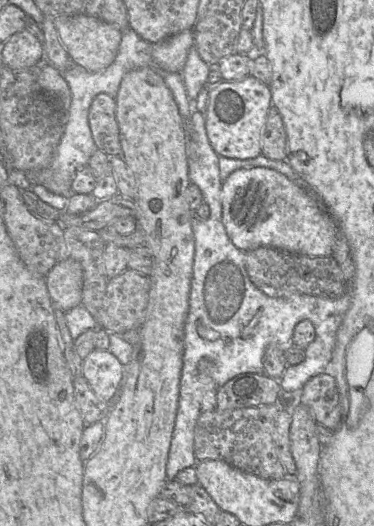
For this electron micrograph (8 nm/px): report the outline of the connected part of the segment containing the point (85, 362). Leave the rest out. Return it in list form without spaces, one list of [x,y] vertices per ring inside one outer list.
[[[94,348],[82,360],[82,374],[96,396],[109,403],[120,386],[124,366],[108,350]]]

